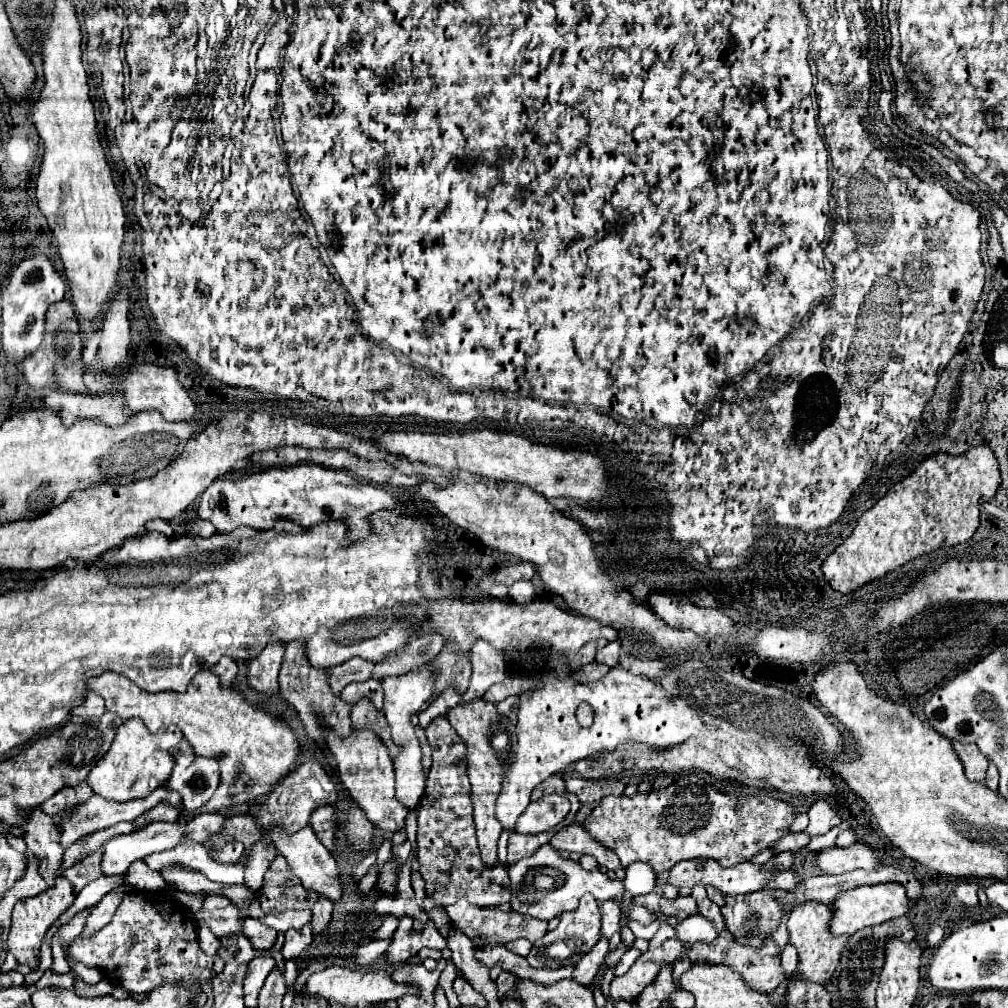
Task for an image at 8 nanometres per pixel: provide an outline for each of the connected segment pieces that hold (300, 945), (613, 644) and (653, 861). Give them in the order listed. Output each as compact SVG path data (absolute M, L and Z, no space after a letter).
M306 924L304 928L300 930L290 930L286 932L286 942L282 946L282 956L284 960L288 958L298 958L314 940L314 934L312 934L312 924Z
M614 640L609 642L602 650L598 650L595 661L600 664L606 664L609 667L617 665L620 657L620 642Z
M678 774L674 782L660 790L650 790L634 796L606 796L584 820L584 828L594 840L614 850L628 868L634 862L644 862L654 868L656 874L670 870L674 864L690 858L712 858L722 866L736 866L740 862L750 862L758 852L768 850L774 842L790 834L790 826L796 820L796 810L784 800L770 798L766 794L756 796L728 796L704 782L698 774Z

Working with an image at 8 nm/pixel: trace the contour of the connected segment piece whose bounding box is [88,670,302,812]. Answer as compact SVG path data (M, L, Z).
M200 670L182 694L150 694L134 686L126 676L111 671L90 678L88 688L102 696L106 710L118 714L122 720L142 718L150 732L176 724L196 754L218 760L220 786L200 812L216 812L226 806L260 800L294 770L302 754L294 730L280 716L250 704L238 686L220 684L220 678L212 670Z

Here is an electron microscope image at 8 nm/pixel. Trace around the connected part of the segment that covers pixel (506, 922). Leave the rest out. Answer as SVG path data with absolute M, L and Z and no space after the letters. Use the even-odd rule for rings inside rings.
M458 900L454 906L446 906L444 910L450 916L452 924L460 932L464 932L474 942L476 948L482 948L486 944L506 944L506 942L512 942L512 940L518 940L518 938L526 938L530 942L536 942L548 930L548 922L530 918L526 914L514 914L514 910L506 912L493 907L474 906L468 900Z

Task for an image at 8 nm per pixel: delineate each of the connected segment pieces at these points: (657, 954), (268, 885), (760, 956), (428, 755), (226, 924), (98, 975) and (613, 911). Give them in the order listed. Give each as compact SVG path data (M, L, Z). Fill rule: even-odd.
M660 920L660 928L654 934L654 938L650 940L648 950L644 954L640 954L640 958L632 964L632 968L624 976L612 980L612 984L610 984L610 998L612 1000L620 1000L620 998L634 1000L656 978L656 974L658 974L662 964L674 964L682 954L684 954L684 946L682 946L682 942L678 942L678 938L674 934L674 926L670 926L668 920Z
M266 872L264 884L260 890L260 906L262 910L312 910L318 896L310 890L304 890L302 882L294 878L292 872ZM288 902L288 906L286 906Z
M724 928L718 934L718 938L712 940L710 944L706 944L706 942L694 942L688 958L692 962L702 962L702 964L704 962L708 962L708 964L726 964L734 972L738 972L750 984L750 988L762 990L762 992L768 992L768 994L774 992L780 984L784 984L788 980L788 976L782 970L782 962L780 962L780 946L772 938L766 938L760 948L742 946L742 944L738 944L734 940L734 936L730 934L730 930Z
M416 726L416 736L420 740L420 748L422 748L422 768L424 768L424 774L430 772L430 764L432 764L432 748L424 736L424 730L420 726Z
M206 896L200 910L194 912L194 918L198 920L198 926L208 926L214 936L226 936L242 932L242 914L236 910L232 902L224 896Z
M69 961L69 966L74 970L85 982L96 984L103 978L102 972L97 968L90 968L81 962Z
M606 900L600 904L600 914L602 914L602 934L606 938L612 938L614 932L618 932L618 922L620 922L620 906L612 900Z

